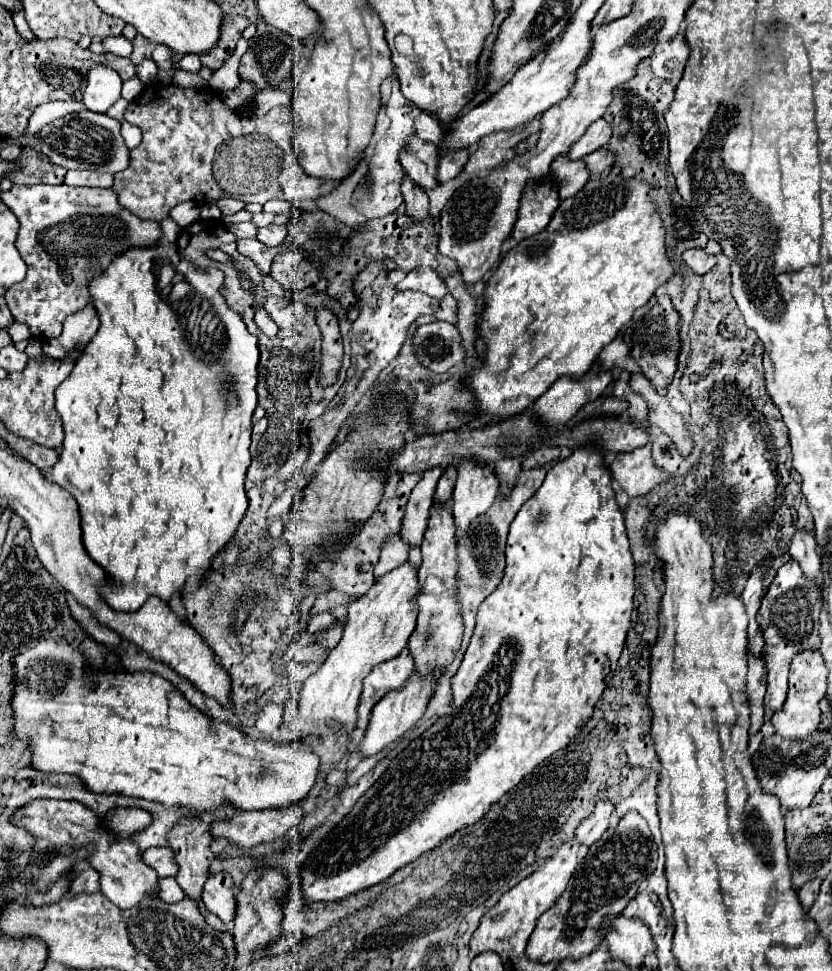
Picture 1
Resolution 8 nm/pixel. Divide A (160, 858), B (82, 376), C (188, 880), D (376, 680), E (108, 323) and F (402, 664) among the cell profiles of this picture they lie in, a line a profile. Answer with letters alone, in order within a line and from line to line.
A
B E
C
D F

